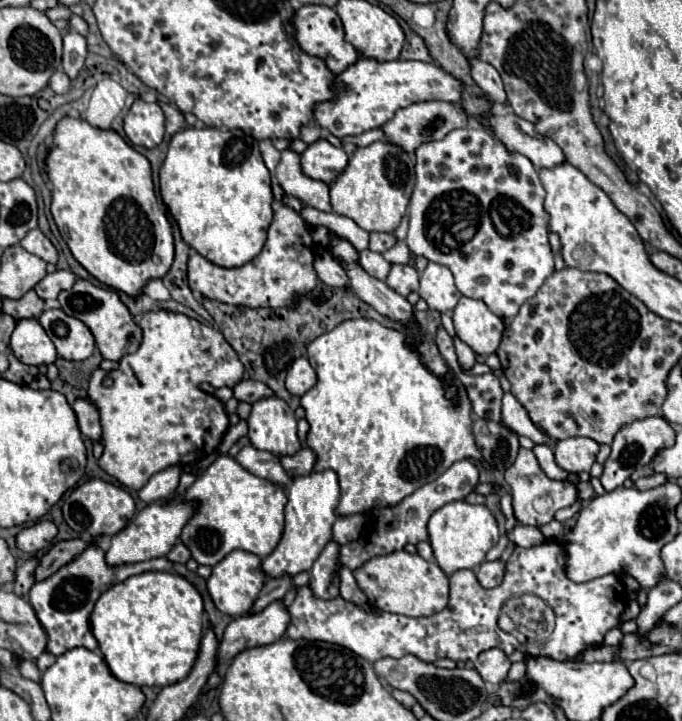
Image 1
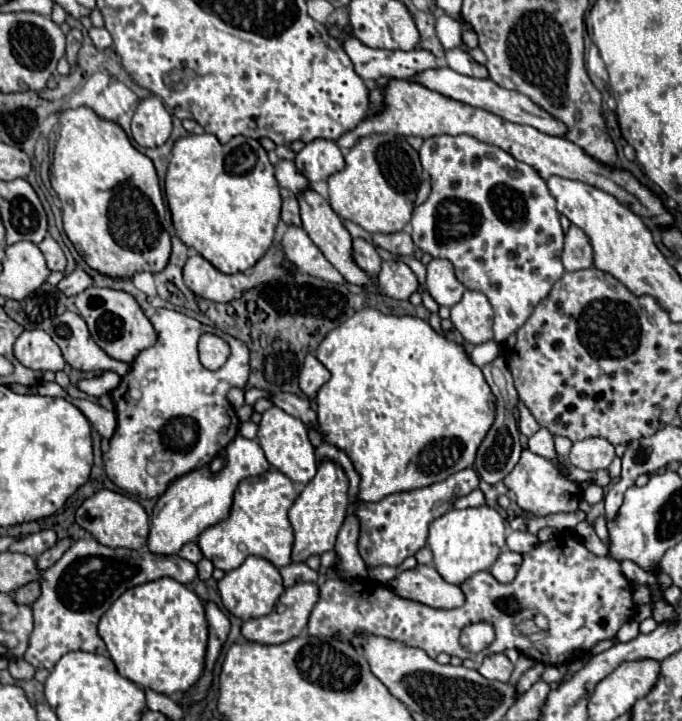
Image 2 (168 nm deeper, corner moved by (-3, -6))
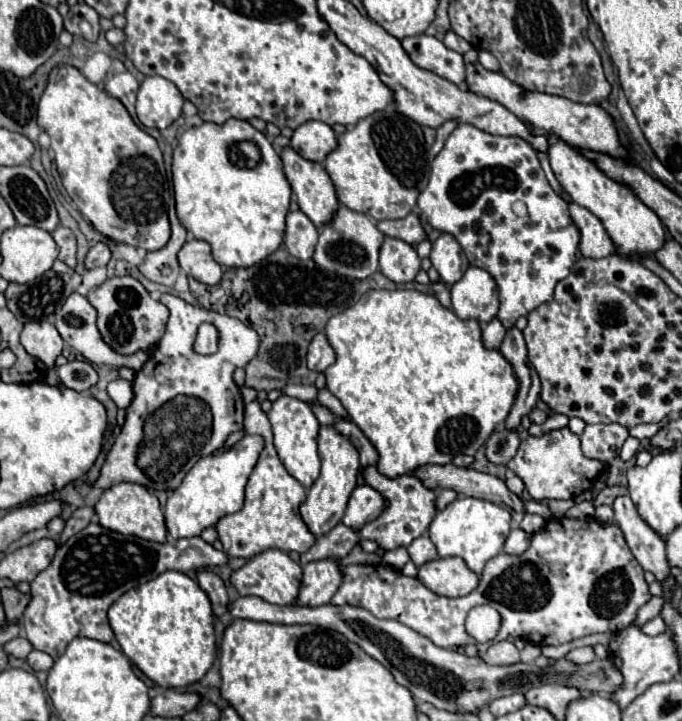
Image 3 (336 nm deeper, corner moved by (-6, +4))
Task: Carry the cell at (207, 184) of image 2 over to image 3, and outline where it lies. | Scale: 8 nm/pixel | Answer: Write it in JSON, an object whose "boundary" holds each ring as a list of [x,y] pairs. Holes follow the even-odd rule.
{"boundary":[[[227,120],[225,124],[211,124],[203,122],[199,126],[187,128],[179,144],[173,152],[173,188],[175,188],[175,204],[177,204],[177,216],[179,222],[197,238],[211,246],[215,260],[221,266],[239,268],[239,266],[253,266],[259,260],[267,258],[271,252],[275,252],[283,242],[283,228],[285,228],[285,216],[289,212],[289,198],[291,198],[291,186],[287,184],[287,178],[283,174],[283,162],[279,154],[273,150],[271,142],[255,130],[247,120]],[[251,140],[259,148],[259,162],[251,166],[237,166],[229,158],[229,150],[237,148],[239,142]]]}

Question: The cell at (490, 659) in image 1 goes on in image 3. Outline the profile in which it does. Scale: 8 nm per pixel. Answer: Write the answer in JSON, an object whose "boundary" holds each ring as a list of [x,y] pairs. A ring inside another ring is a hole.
{"boundary":[[[503,640],[497,644],[491,644],[489,650],[485,652],[483,660],[493,666],[507,666],[507,664],[517,664],[519,662],[519,650],[515,648],[513,642]]]}

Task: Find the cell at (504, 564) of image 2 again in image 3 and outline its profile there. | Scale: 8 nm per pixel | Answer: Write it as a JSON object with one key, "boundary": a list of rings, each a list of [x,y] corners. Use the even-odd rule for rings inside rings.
{"boundary":[[[513,528],[511,534],[507,536],[505,540],[505,546],[503,546],[503,552],[505,554],[513,554],[513,556],[521,556],[527,548],[529,548],[529,538],[527,532],[519,530],[519,528]]]}

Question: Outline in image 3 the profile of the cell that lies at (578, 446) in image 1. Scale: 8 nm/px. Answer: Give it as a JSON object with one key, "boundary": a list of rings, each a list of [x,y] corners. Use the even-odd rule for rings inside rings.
{"boundary":[[[591,424],[585,426],[581,438],[581,450],[587,458],[595,458],[601,462],[613,462],[619,456],[623,442],[629,432],[619,424]]]}

